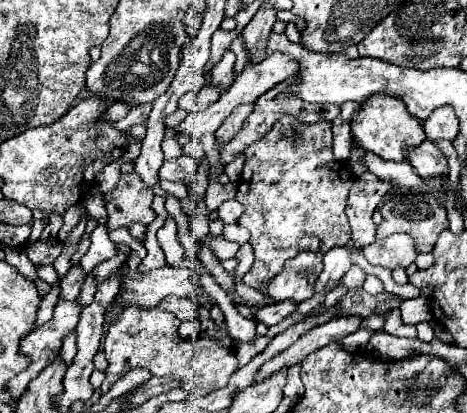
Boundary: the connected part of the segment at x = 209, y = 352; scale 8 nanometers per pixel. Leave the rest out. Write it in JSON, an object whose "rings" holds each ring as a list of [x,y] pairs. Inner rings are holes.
{"rings":[[[125,307],[125,309],[121,309],[113,317],[113,321],[109,323],[107,335],[105,335],[105,341],[103,341],[103,351],[105,351],[105,357],[109,361],[109,367],[105,371],[107,377],[105,377],[103,385],[101,385],[101,393],[107,393],[113,383],[117,383],[127,371],[137,369],[137,367],[151,371],[151,375],[155,375],[155,377],[177,379],[185,391],[193,391],[193,393],[199,393],[199,395],[211,393],[211,391],[221,389],[223,385],[227,385],[231,373],[239,367],[235,351],[223,347],[217,339],[207,337],[205,333],[201,333],[197,339],[181,339],[179,333],[177,333],[177,329],[179,329],[179,319],[173,313],[167,313],[167,311],[161,311],[161,309],[141,311],[137,307]]]}

